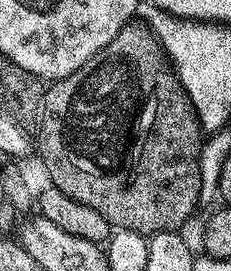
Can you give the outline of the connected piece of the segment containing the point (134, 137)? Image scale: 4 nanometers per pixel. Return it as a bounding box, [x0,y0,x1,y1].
[37,21,203,237]

